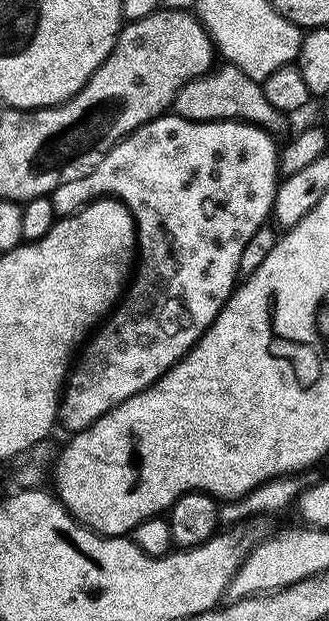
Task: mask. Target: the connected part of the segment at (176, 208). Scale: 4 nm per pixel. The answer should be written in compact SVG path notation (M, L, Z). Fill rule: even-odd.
M166 112L159 118L153 118L150 122L143 123L140 128L133 130L127 137L114 144L105 153L103 160L99 160L99 164L95 164L95 168L91 172L87 172L87 176L83 176L79 180L71 180L61 186L60 193L62 195L69 194L70 200L77 202L73 204L84 204L106 196L119 199L131 212L133 223L137 225L135 273L111 313L100 323L96 333L84 343L83 349L80 351L81 359L79 359L79 354L63 387L61 400L57 407L57 416L60 425L65 425L69 432L87 428L92 422L99 420L99 416L111 412L111 408L115 408L115 404L123 404L123 400L127 400L131 396L143 392L151 384L155 384L155 380L159 380L163 376L163 372L172 368L195 345L199 336L203 336L203 332L215 320L217 313L224 308L226 300L239 282L239 256L243 256L243 248L247 248L247 240L251 240L251 236L255 236L257 229L266 225L271 214L269 174L276 175L278 173L277 155L279 153L278 143L273 143L273 138L274 135L270 131L261 126L253 126L249 122L196 122L180 118L178 114L172 112Z

